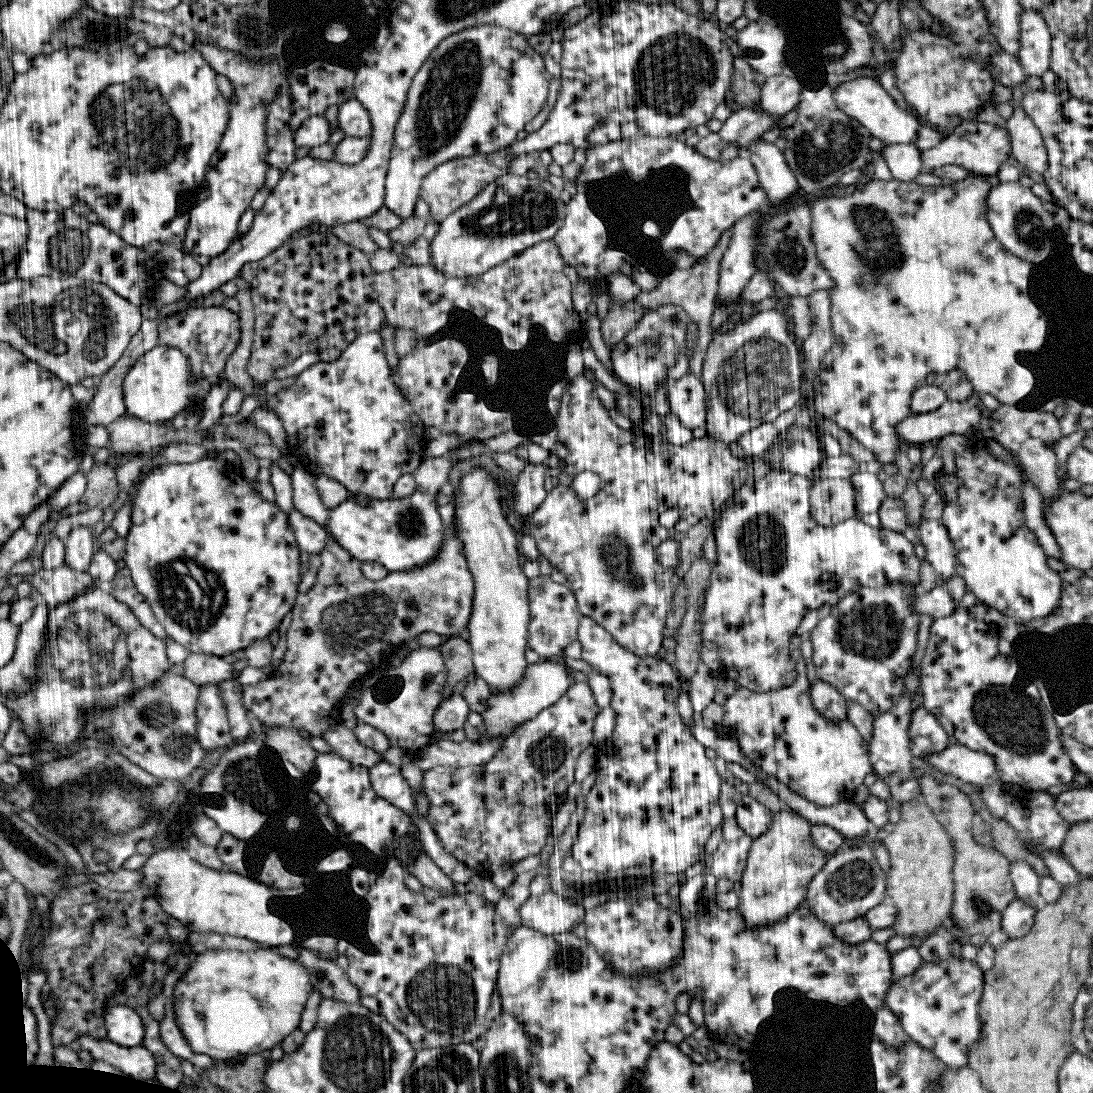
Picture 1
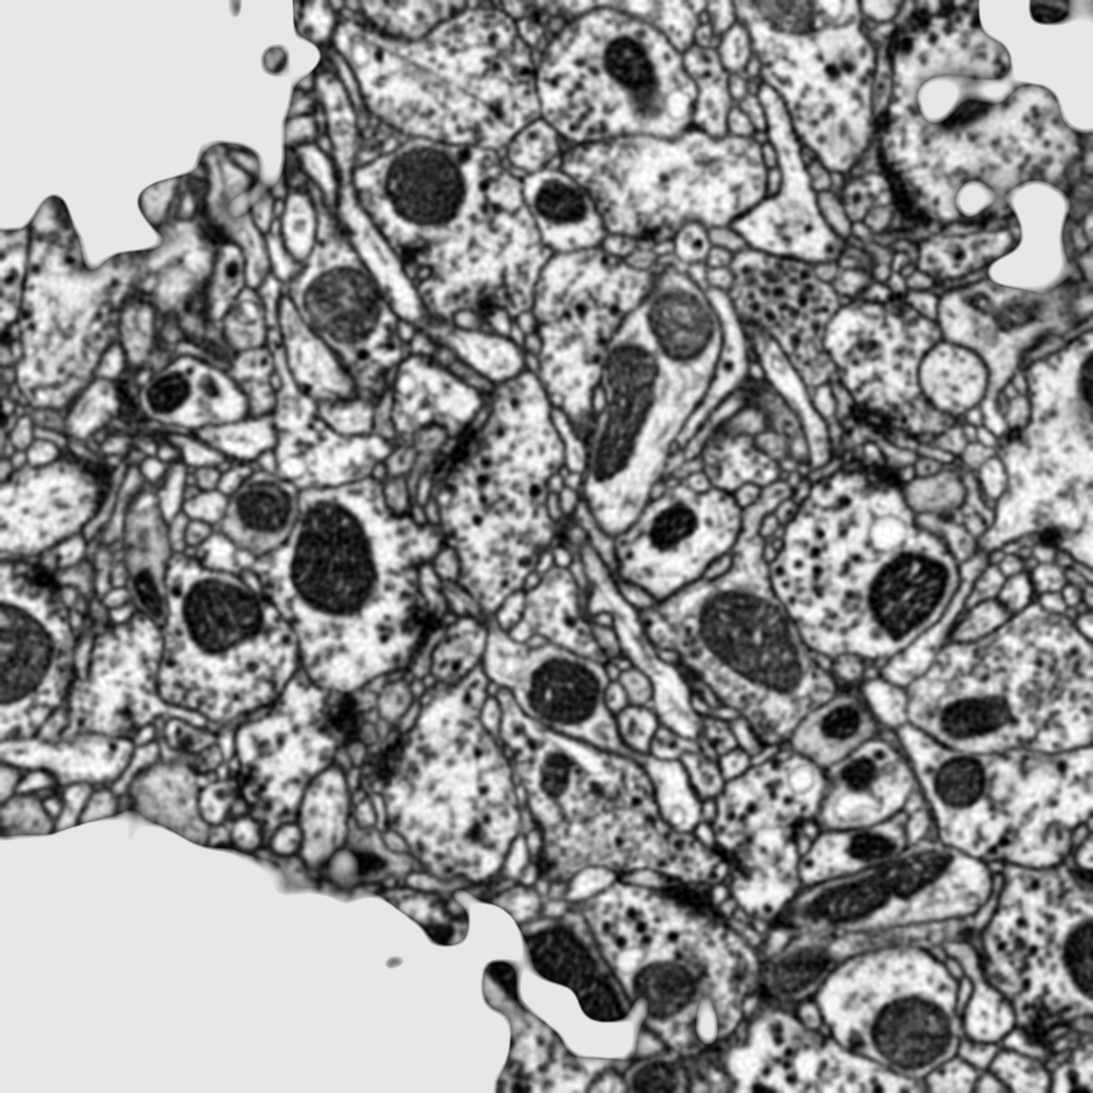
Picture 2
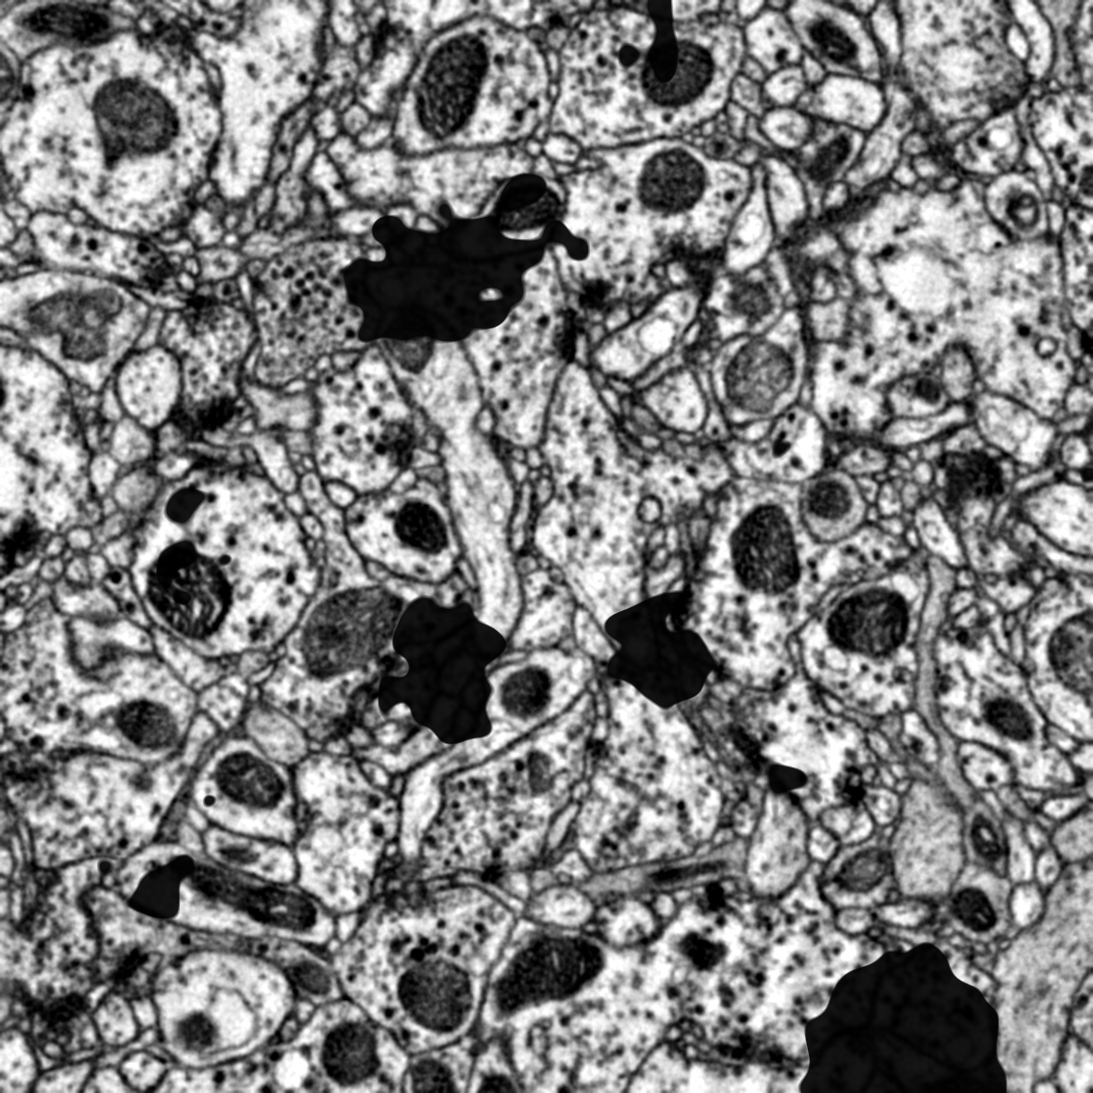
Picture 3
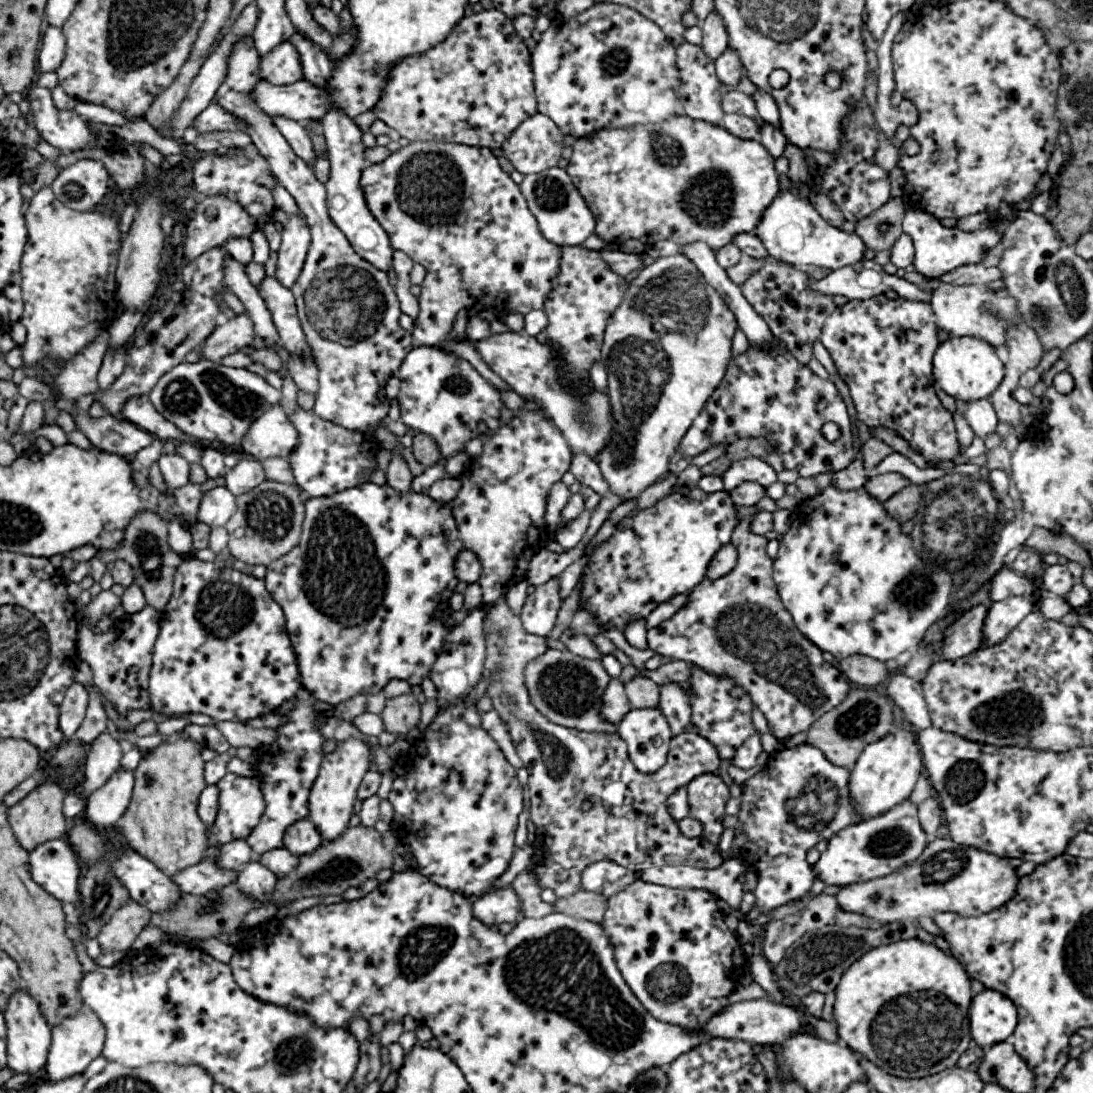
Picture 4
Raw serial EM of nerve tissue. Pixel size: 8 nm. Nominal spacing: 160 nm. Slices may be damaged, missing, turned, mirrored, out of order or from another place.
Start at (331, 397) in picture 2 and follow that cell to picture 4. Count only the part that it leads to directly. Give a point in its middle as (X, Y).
(280, 302)

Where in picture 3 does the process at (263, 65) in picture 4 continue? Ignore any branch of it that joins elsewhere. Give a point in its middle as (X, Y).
(783, 88)

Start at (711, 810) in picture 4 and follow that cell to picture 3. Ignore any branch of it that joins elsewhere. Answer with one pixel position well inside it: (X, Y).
(424, 742)

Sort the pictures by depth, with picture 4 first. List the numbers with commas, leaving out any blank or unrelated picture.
4, 2, 3, 1

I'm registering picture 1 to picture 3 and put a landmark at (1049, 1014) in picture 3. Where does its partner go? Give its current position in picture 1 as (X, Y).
(1049, 1014)

